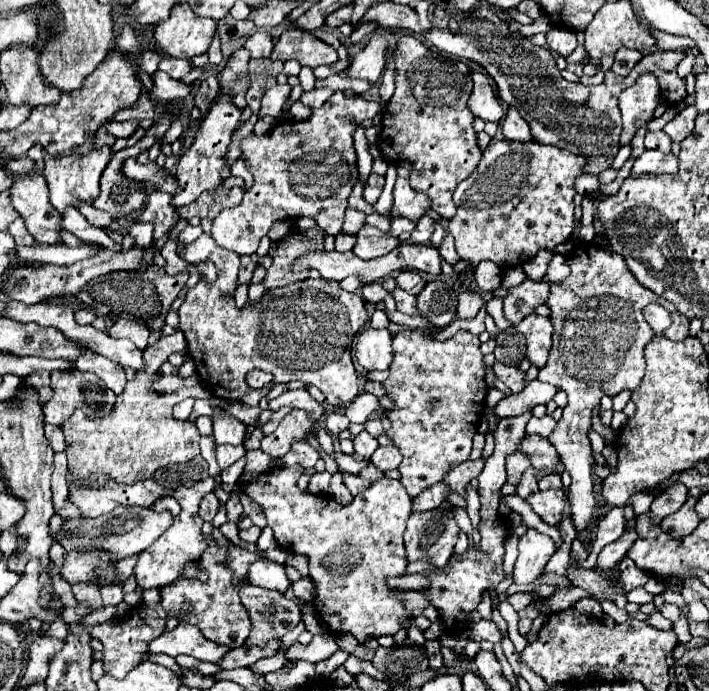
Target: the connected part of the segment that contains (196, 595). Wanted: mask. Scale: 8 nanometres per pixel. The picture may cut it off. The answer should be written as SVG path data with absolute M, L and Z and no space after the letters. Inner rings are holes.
M203 534L203 540L207 542L207 550L203 552L201 560L195 564L197 572L205 572L209 578L205 582L195 578L177 578L173 584L163 586L161 592L161 604L169 612L169 618L177 618L177 622L193 624L197 626L207 640L213 640L215 644L237 648L243 646L247 634L251 632L251 620L247 608L241 604L239 592L247 584L247 580L233 582L233 570L227 566L227 548L217 546L213 536ZM191 604L189 612L183 612L183 606Z

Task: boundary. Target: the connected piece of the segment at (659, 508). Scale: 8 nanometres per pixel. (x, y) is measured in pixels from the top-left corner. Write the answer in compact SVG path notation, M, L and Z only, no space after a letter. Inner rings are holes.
M673 484L671 488L667 488L661 494L657 494L653 504L651 504L651 514L653 514L651 520L655 524L659 524L665 516L677 512L685 504L687 494L689 494L689 490L683 484Z

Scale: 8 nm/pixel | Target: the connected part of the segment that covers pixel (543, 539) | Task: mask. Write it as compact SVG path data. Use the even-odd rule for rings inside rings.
M529 528L519 538L519 558L515 562L515 572L513 572L515 584L521 584L521 586L533 584L543 574L543 568L553 554L555 554L553 540Z

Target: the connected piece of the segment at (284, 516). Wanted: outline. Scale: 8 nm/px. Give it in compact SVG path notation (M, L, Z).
M283 466L273 472L265 472L245 484L243 492L257 502L267 518L267 526L273 530L275 540L281 548L287 548L309 558L309 576L317 586L317 598L313 600L317 614L333 632L351 632L359 642L365 642L367 636L395 634L401 630L401 622L409 618L409 612L403 606L403 590L391 588L387 576L405 576L407 570L407 552L403 546L405 520L411 512L411 496L405 492L401 480L381 478L373 482L365 492L353 498L351 504L343 506L327 494L303 492L295 484L295 472L303 472L297 466Z

